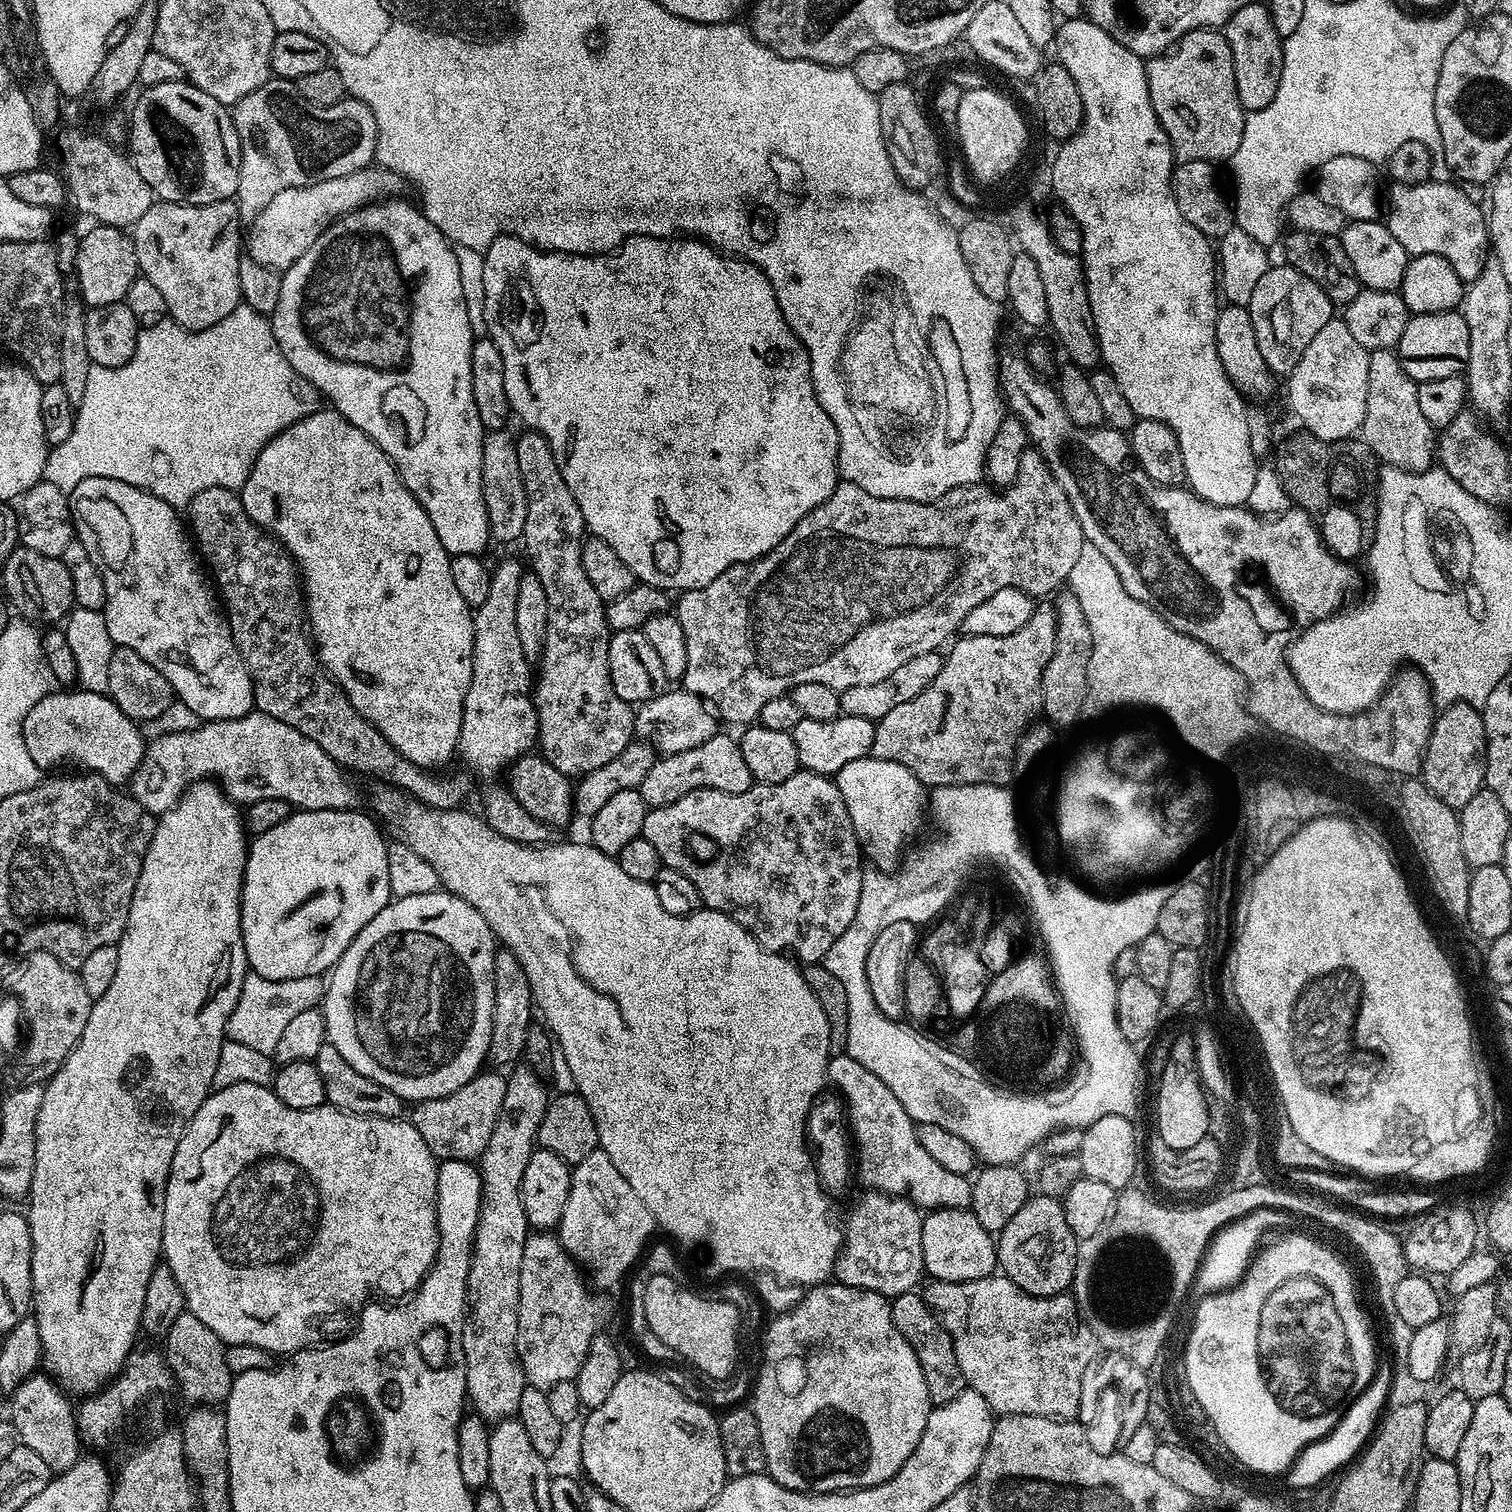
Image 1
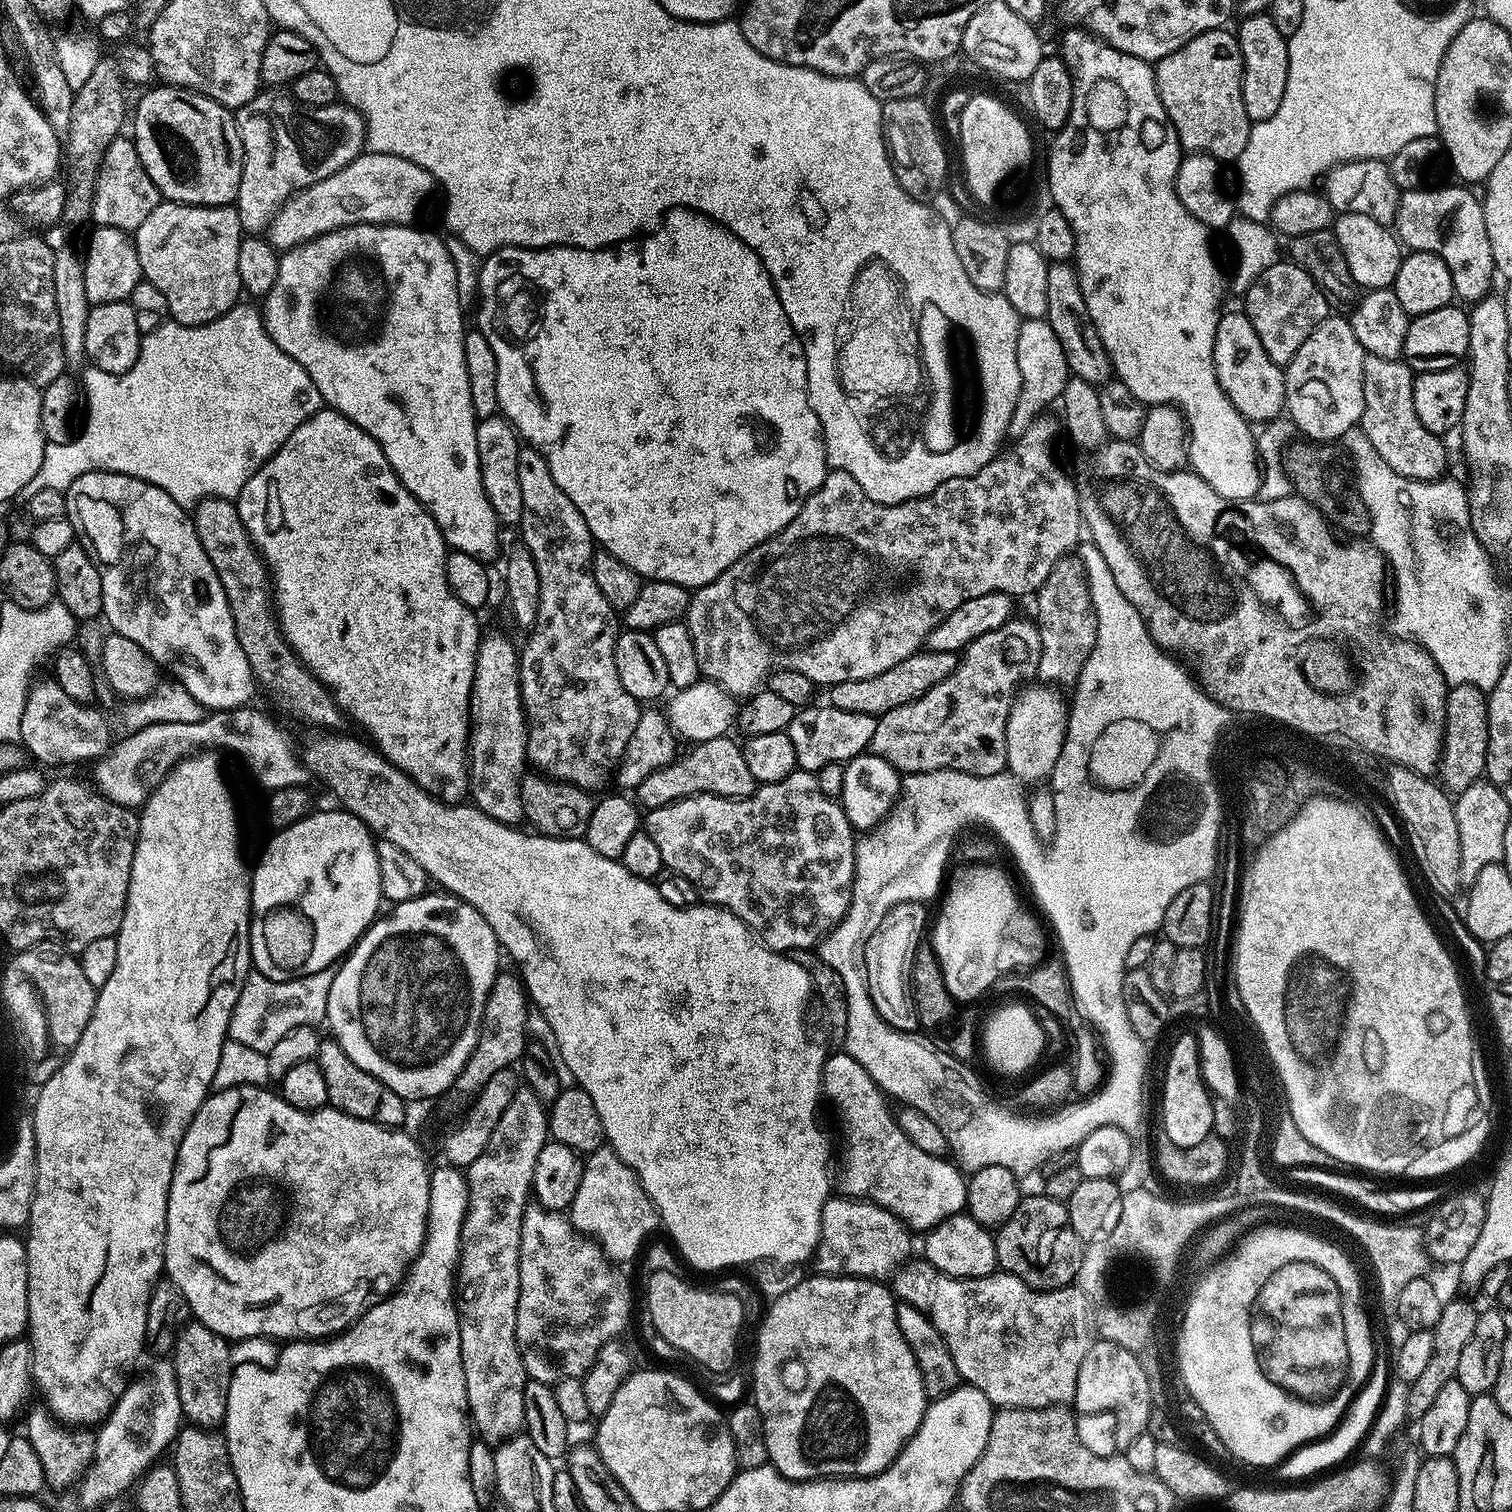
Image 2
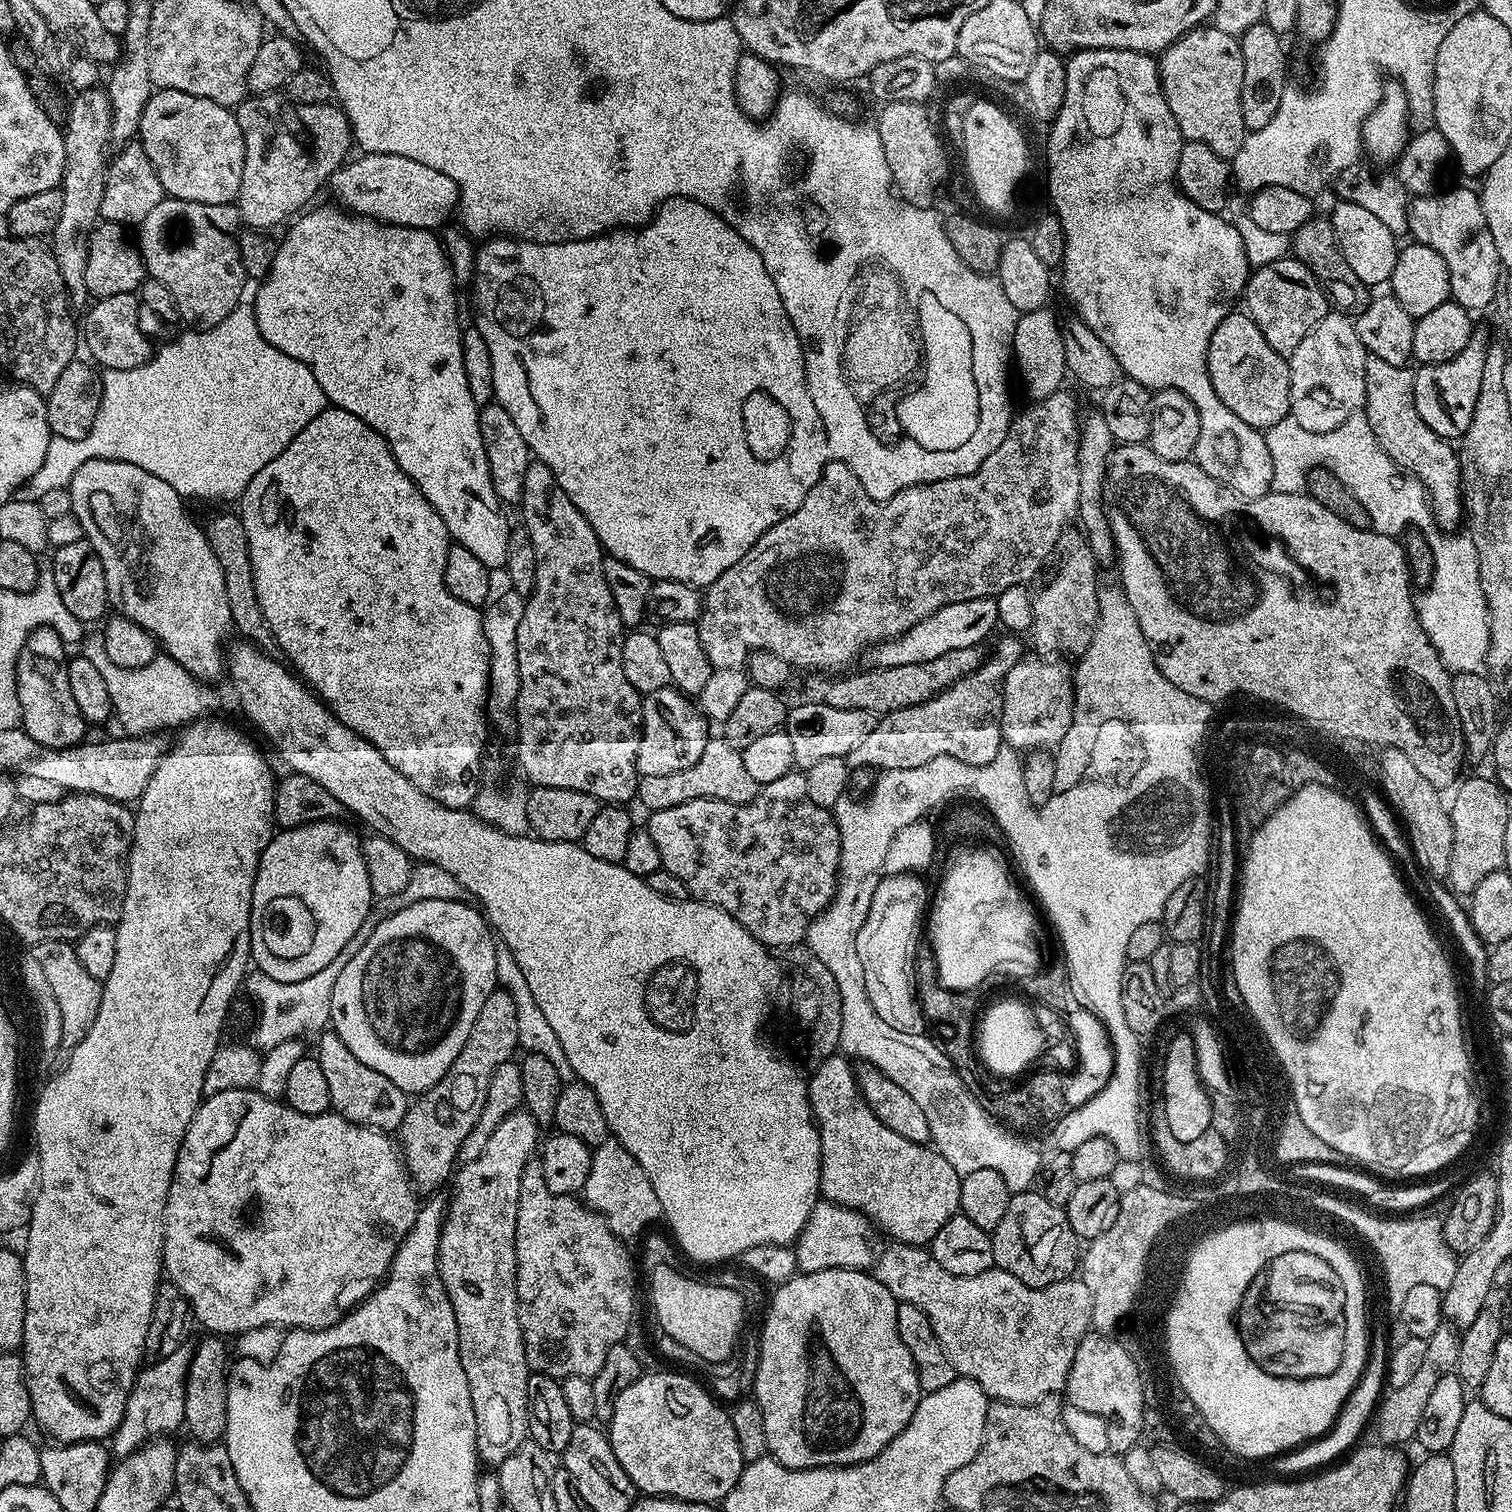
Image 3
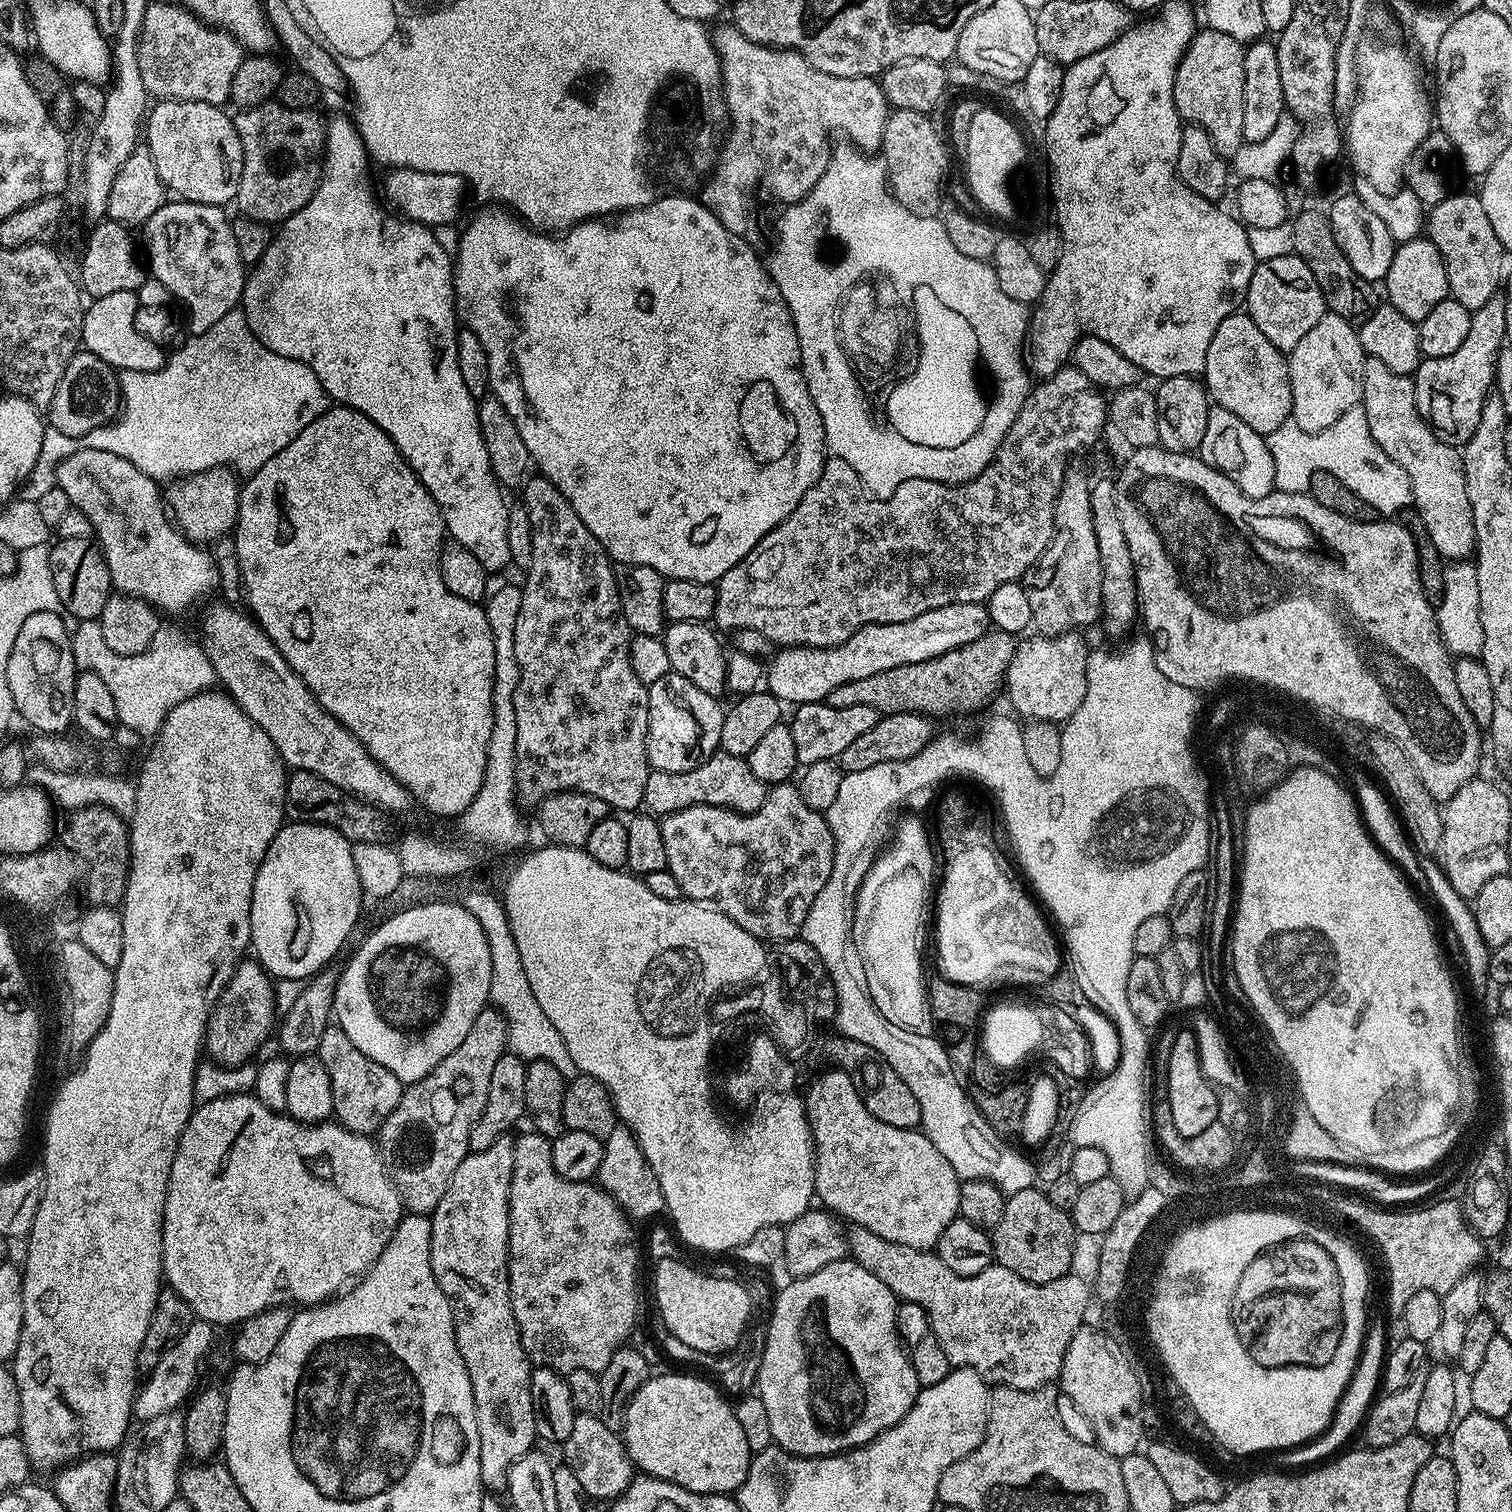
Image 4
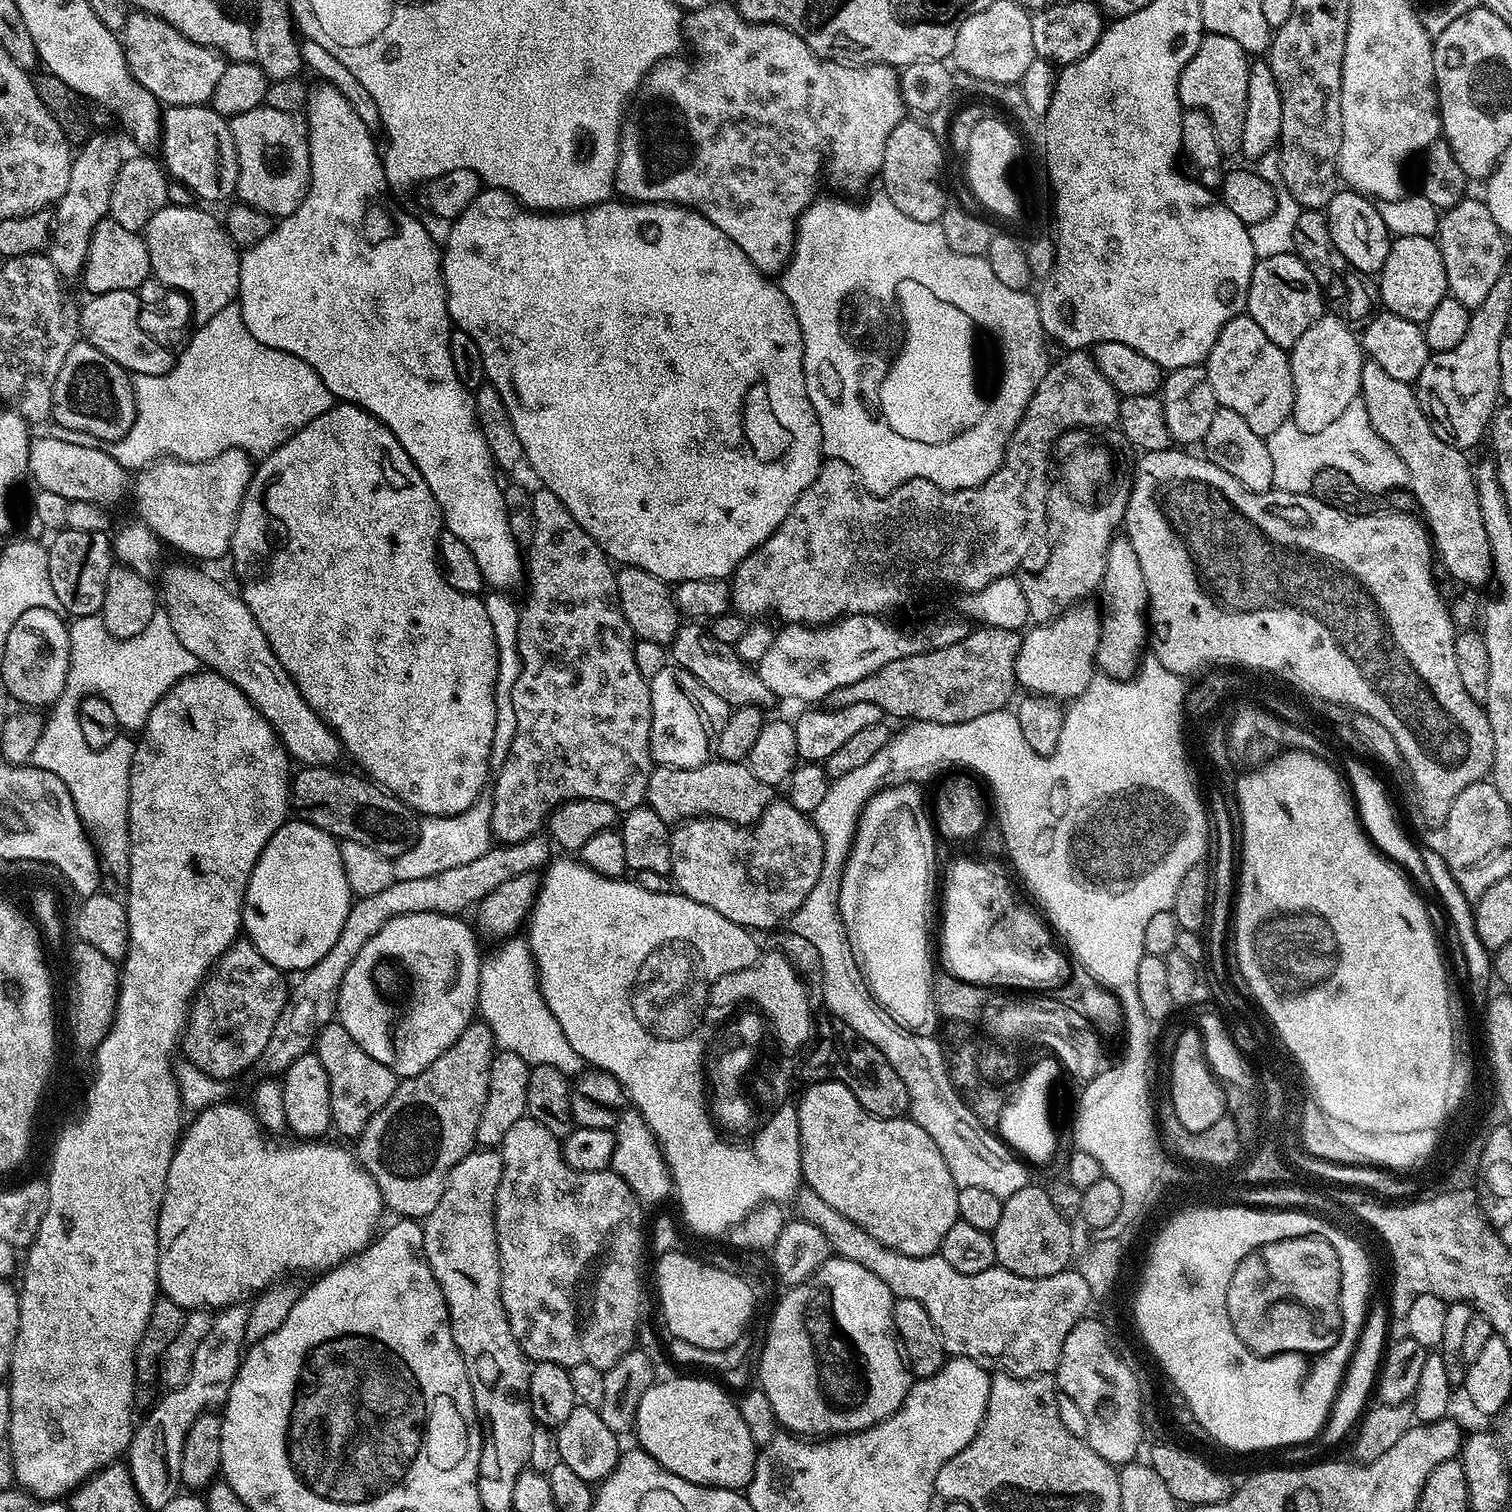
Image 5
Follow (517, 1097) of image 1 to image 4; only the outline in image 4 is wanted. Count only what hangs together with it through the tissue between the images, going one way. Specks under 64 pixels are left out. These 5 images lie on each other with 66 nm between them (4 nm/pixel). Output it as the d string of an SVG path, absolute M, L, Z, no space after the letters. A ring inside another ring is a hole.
M511 1135L500 1136L494 1146L490 1146L481 1152L469 1152L462 1162L458 1162L458 1170L450 1178L446 1186L446 1194L438 1202L438 1206L430 1213L432 1229L430 1230L430 1266L434 1270L434 1278L446 1294L446 1298L452 1307L452 1317L454 1318L454 1330L456 1331L456 1345L462 1354L462 1362L466 1362L466 1370L470 1374L470 1386L474 1390L474 1406L476 1407L476 1417L478 1418L478 1434L480 1435L480 1482L489 1493L500 1494L507 1489L508 1471L518 1458L533 1451L537 1443L536 1423L534 1422L534 1410L532 1409L532 1399L530 1398L530 1374L533 1365L530 1363L528 1355L520 1347L520 1331L516 1325L516 1319L510 1306L510 1286L508 1285L508 1198L510 1196L510 1178L514 1172L514 1143Z

